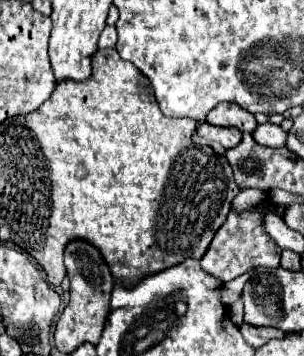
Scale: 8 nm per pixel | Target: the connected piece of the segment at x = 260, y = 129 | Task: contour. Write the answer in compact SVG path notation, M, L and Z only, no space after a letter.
M265 123L265 125L257 125L257 129L253 131L253 137L257 143L263 143L265 147L285 147L287 141L287 131L281 125L275 123Z

